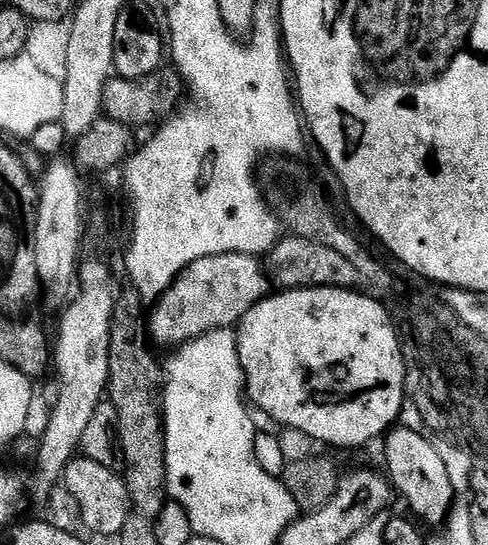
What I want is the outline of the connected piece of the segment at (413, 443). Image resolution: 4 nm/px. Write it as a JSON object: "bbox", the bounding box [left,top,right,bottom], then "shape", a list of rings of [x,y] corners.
{"bbox":[383,425,455,527],"shape":[[[394,425],[383,438],[386,466],[384,469],[387,471],[387,477],[392,489],[401,493],[402,500],[414,510],[412,513],[426,527],[440,527],[448,519],[449,509],[453,507],[455,495],[451,488],[451,476],[447,476],[447,467],[443,465],[439,452],[435,452],[433,438],[424,438],[419,431],[401,425]]]}

